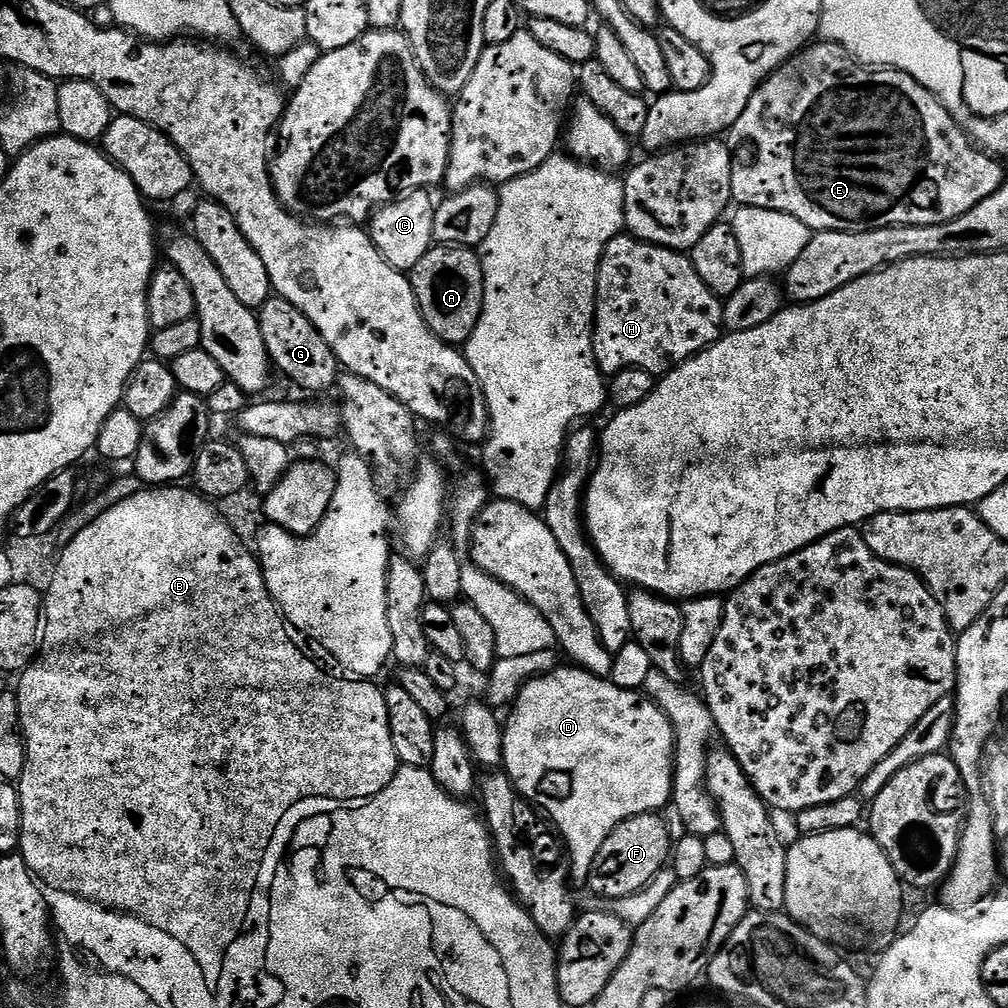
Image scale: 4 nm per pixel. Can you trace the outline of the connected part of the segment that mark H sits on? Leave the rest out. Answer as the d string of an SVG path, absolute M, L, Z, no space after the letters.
M631 234L616 236L604 248L600 269L596 271L596 318L592 325L594 358L601 372L615 374L627 368L641 368L659 378L715 344L724 331L721 297L715 296L706 282L698 278L691 255L648 244Z

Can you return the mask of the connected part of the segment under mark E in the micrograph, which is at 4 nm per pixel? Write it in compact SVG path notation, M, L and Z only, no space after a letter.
M831 42L809 43L791 56L776 72L770 73L746 102L746 110L726 133L726 143L732 155L732 199L746 208L774 210L798 218L805 226L817 232L865 232L890 226L938 226L954 218L962 218L966 210L974 210L978 202L986 202L994 190L1006 183L1005 165L997 157L973 144L964 129L941 104L940 99L910 74L894 68L865 66L848 55L841 44Z

